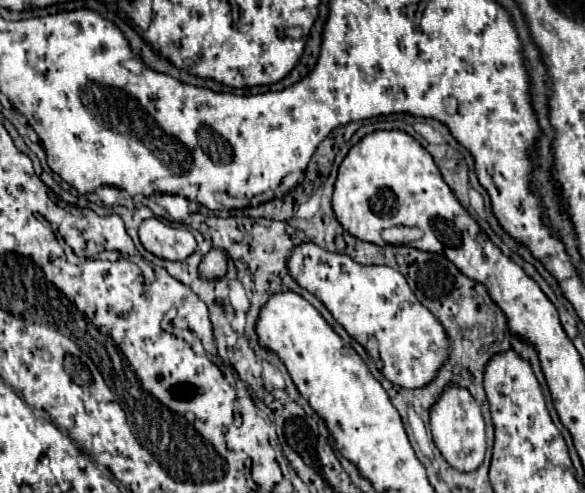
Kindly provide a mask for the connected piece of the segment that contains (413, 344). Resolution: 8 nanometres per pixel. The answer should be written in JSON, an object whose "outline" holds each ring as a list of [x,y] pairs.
{"outline":[[[304,243],[294,249],[290,261],[288,261],[288,271],[290,275],[298,281],[300,287],[308,289],[314,293],[334,315],[334,319],[364,347],[370,349],[374,345],[374,357],[376,357],[376,367],[384,373],[388,381],[394,385],[400,385],[404,389],[418,389],[428,385],[430,381],[436,379],[436,373],[442,369],[444,361],[448,361],[448,349],[450,341],[444,331],[444,325],[416,299],[412,289],[408,287],[406,279],[402,273],[398,273],[392,267],[378,267],[378,265],[360,265],[354,263],[348,255],[340,253],[330,253],[320,249],[314,243]]]}

